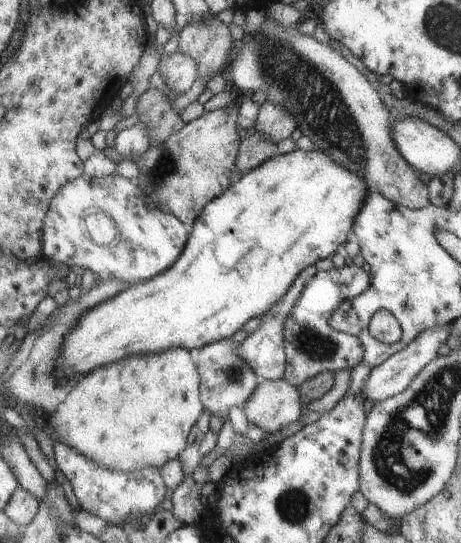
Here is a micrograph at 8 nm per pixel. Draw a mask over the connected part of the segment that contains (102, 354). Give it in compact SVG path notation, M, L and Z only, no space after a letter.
M293 150L281 156L277 154L245 174L241 182L227 190L227 194L213 200L207 210L203 210L203 216L191 230L187 250L171 270L151 278L151 282L133 284L113 300L95 306L83 316L73 328L63 356L57 360L57 376L83 374L85 370L93 372L97 366L129 354L161 352L171 346L201 350L201 346L207 346L209 342L233 336L243 330L247 320L259 318L275 306L307 266L343 252L349 234L355 232L359 214L363 214L363 208L367 206L369 194L373 194L369 180L347 170L343 162L337 162L325 150Z

